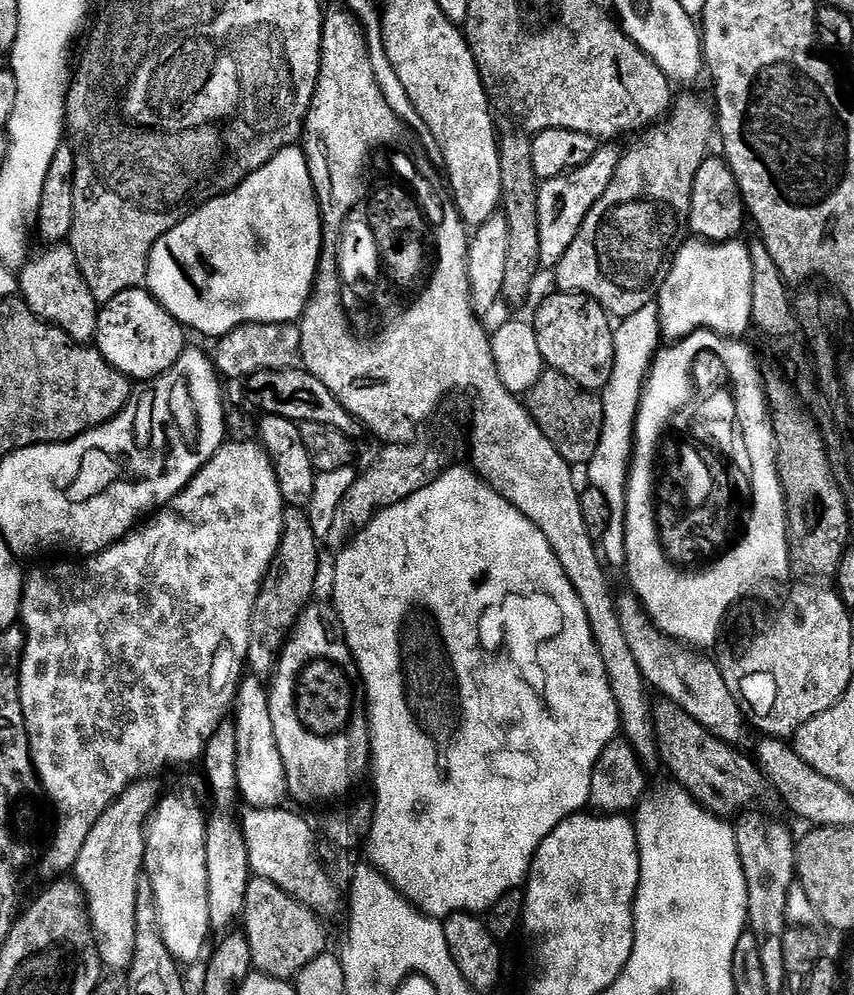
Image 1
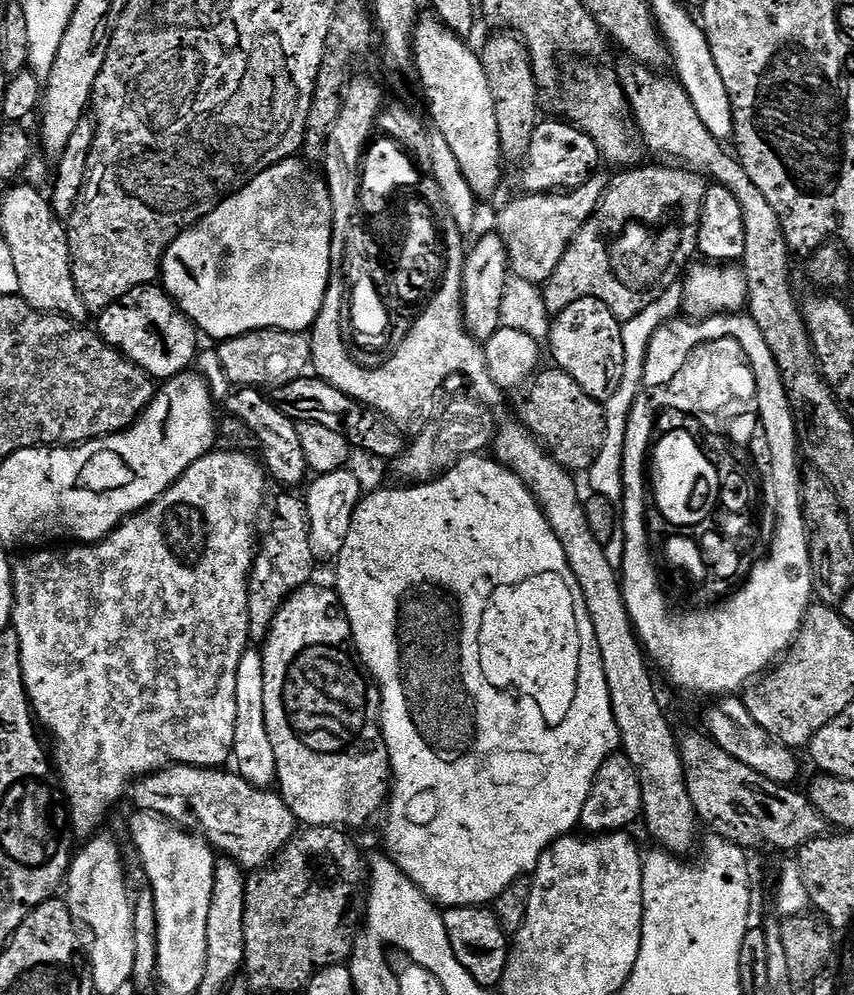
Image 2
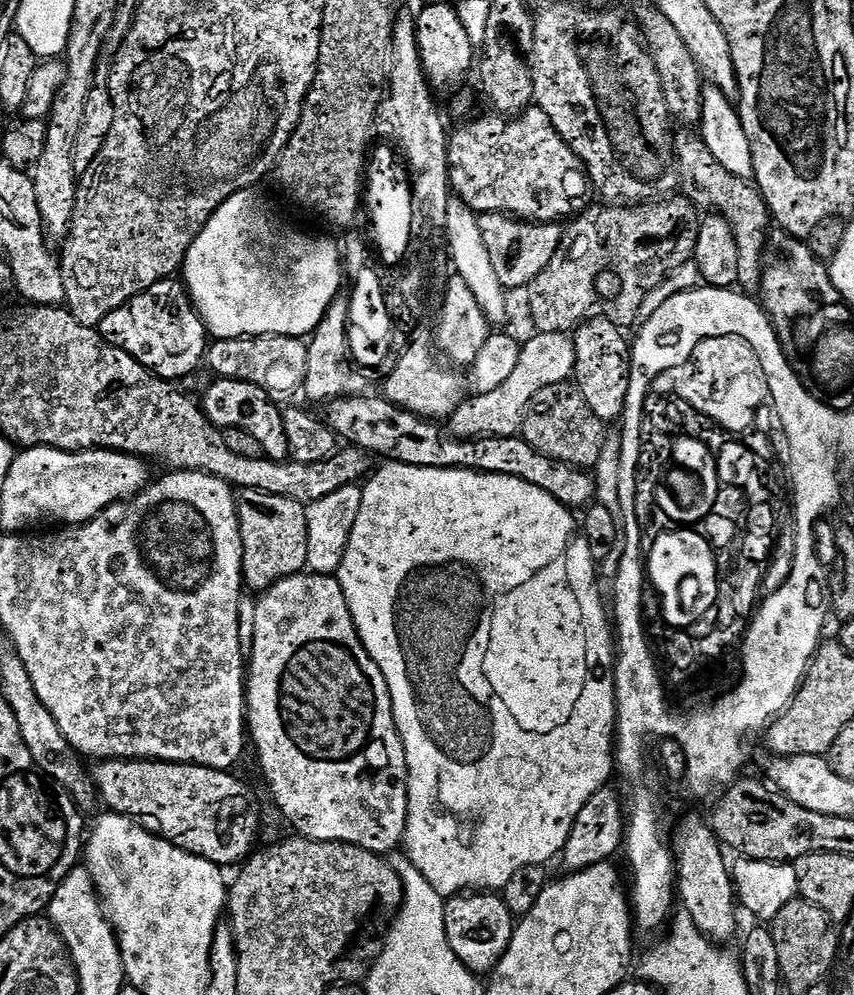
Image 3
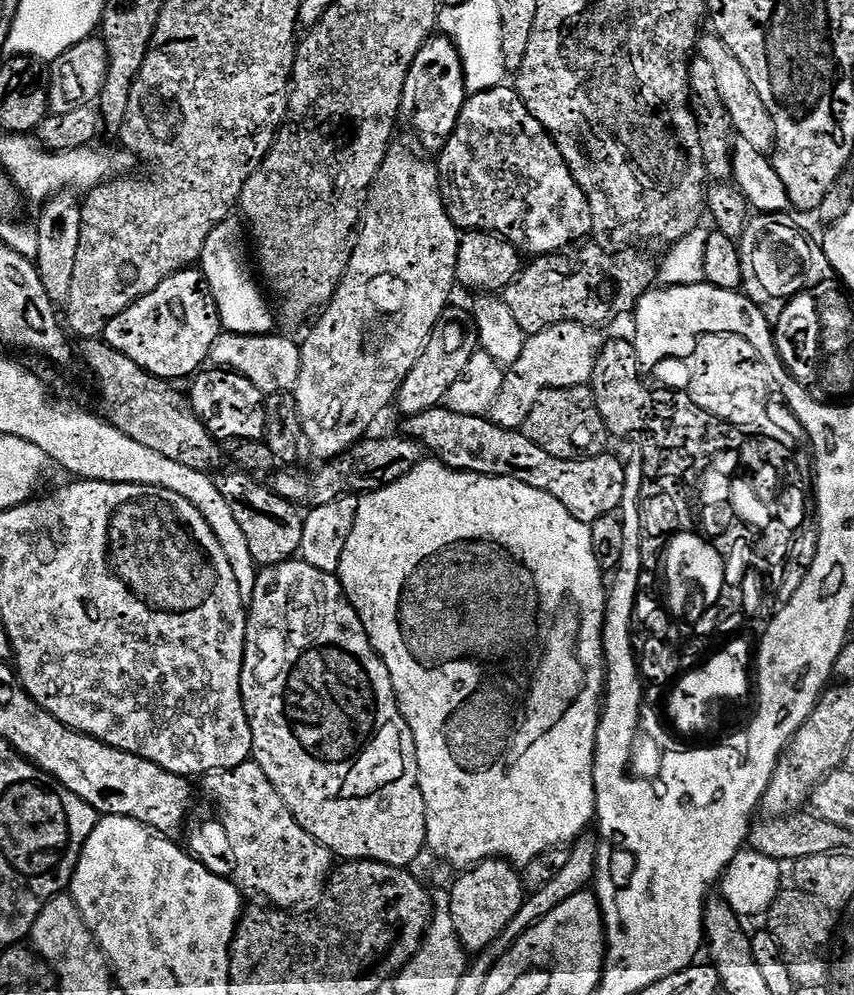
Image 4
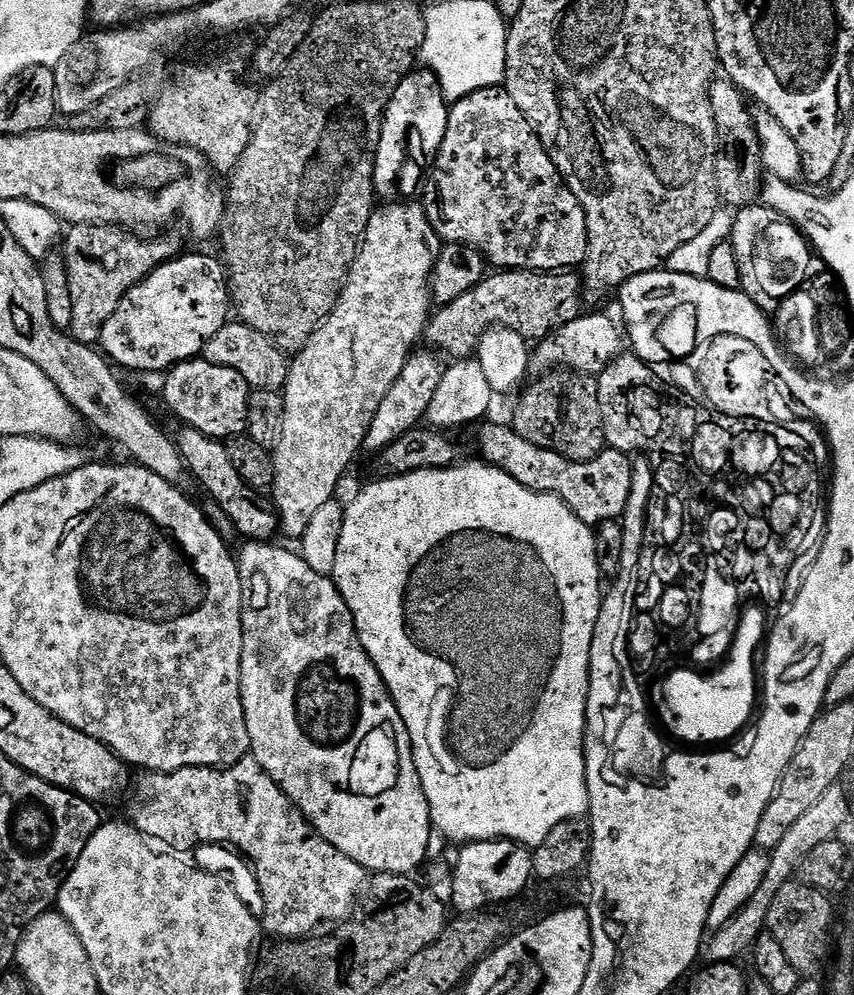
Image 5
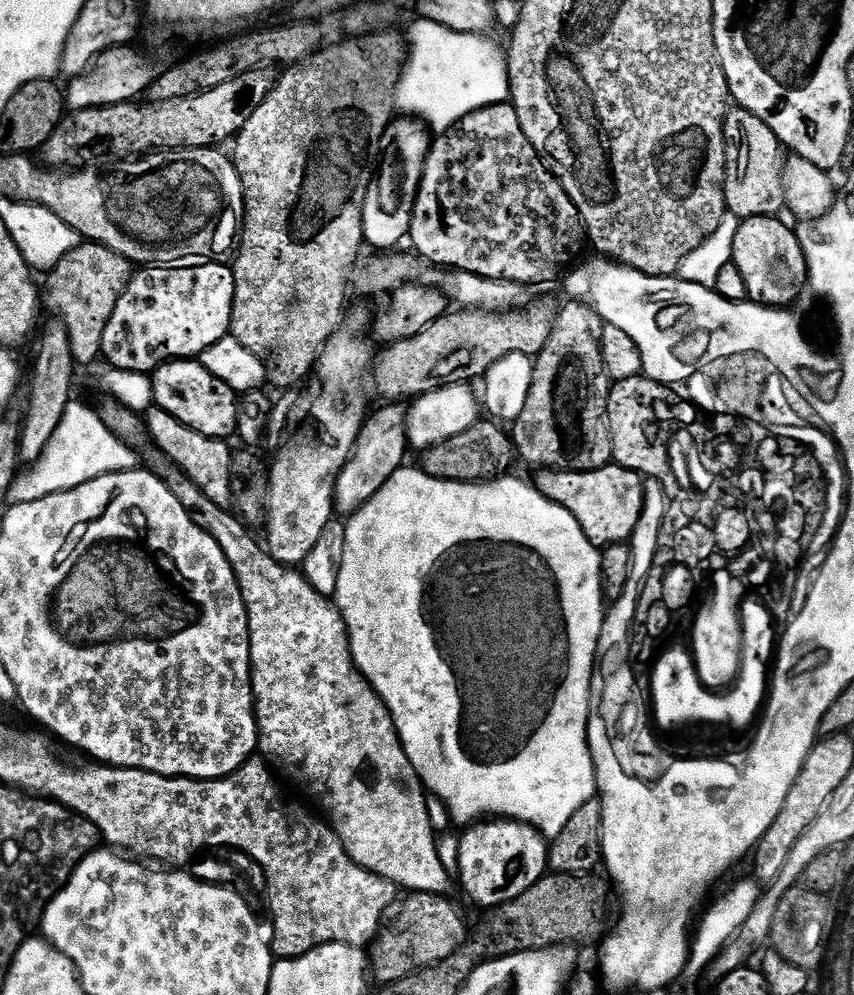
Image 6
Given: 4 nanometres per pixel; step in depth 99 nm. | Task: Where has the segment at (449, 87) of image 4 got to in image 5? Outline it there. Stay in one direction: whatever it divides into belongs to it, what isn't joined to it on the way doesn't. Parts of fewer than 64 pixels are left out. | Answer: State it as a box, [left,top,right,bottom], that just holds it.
[374,70,449,202]

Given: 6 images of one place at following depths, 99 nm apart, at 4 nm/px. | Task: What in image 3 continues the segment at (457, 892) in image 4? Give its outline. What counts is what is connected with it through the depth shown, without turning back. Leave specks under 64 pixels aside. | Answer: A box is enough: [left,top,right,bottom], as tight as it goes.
[444,890,514,974]

